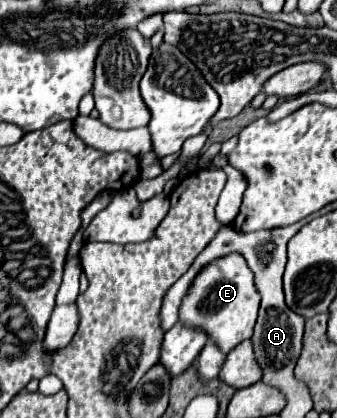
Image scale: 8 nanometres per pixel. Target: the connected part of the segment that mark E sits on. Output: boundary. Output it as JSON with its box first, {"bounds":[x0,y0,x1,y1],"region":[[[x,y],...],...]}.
{"bounds":[180,253,260,353],"region":[[[230,253],[228,257],[222,257],[198,273],[180,307],[180,321],[184,325],[202,327],[210,341],[216,341],[224,353],[230,353],[232,347],[252,337],[258,309],[260,293],[254,285],[254,273],[248,269],[246,261],[238,257],[238,253]]]}

